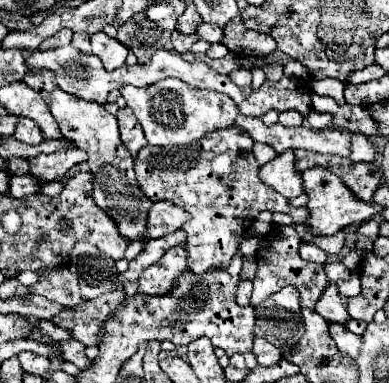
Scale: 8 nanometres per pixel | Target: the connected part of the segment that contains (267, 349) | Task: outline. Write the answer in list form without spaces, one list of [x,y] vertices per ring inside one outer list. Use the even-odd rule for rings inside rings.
[[[256,337],[256,339],[254,339],[254,347],[252,347],[252,351],[256,353],[258,363],[264,365],[264,367],[268,367],[268,365],[276,365],[276,363],[282,359],[280,349],[278,349],[276,345],[268,343],[268,341],[262,339],[262,337]]]

